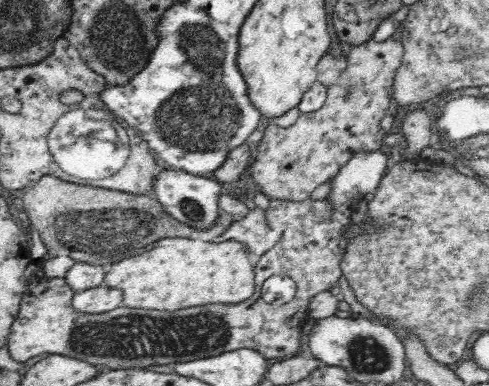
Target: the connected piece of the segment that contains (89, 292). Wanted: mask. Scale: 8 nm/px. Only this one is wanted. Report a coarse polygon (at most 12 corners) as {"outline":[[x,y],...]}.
{"outline":[[106,286],[75,292],[78,312],[101,314],[123,305],[122,290]]}

